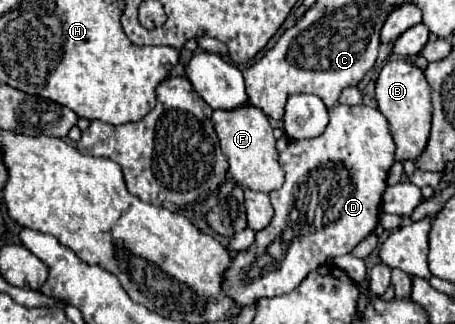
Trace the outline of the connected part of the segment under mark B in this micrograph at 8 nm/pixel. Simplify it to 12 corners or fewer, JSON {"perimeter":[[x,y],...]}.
{"perimeter":[[387,61],[375,85],[397,163],[417,161],[431,129],[423,71]]}

